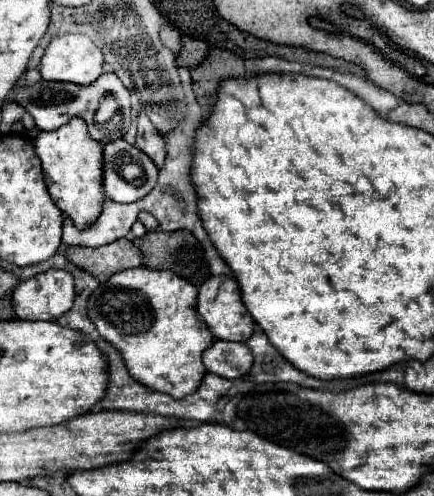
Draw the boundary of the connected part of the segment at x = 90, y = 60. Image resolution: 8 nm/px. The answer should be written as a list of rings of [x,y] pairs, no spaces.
[[[84,34],[56,36],[42,58],[40,74],[44,80],[64,80],[88,86],[102,74],[104,54]]]

